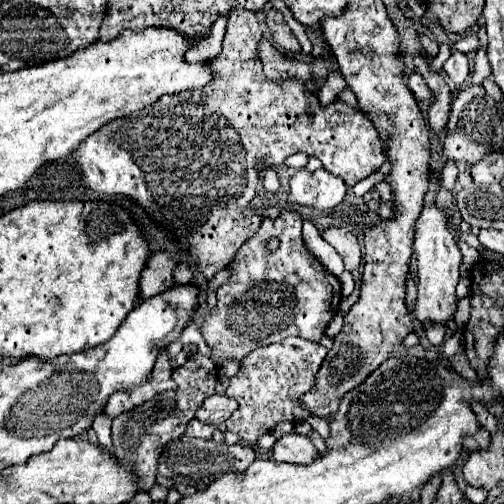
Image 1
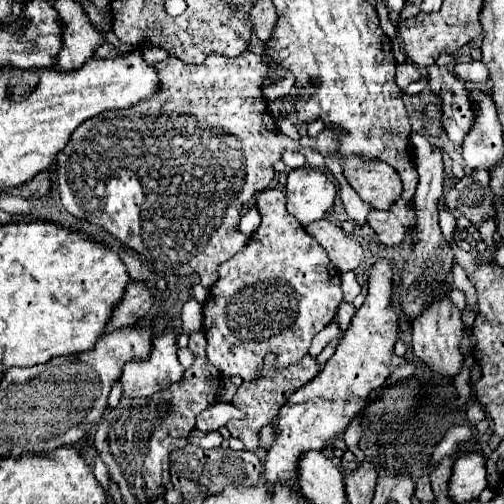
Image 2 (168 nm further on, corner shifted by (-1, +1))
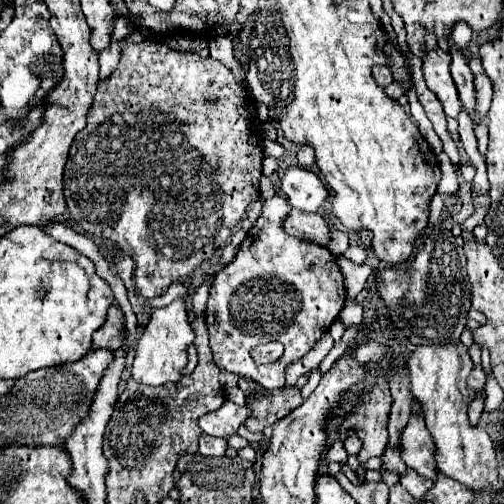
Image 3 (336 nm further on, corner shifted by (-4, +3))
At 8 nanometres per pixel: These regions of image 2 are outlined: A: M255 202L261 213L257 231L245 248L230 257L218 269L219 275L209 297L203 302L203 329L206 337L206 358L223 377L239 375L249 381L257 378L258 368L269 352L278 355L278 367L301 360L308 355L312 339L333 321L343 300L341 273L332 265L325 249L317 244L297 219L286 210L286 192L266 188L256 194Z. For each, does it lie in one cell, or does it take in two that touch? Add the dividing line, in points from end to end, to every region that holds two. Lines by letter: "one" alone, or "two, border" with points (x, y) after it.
A: one

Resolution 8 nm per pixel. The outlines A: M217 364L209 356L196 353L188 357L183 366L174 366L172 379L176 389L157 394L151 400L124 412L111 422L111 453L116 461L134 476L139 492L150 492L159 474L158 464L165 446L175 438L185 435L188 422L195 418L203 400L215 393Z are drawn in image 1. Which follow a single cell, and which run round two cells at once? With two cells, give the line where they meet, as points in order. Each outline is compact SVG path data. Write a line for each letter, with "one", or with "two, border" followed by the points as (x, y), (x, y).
A: one

